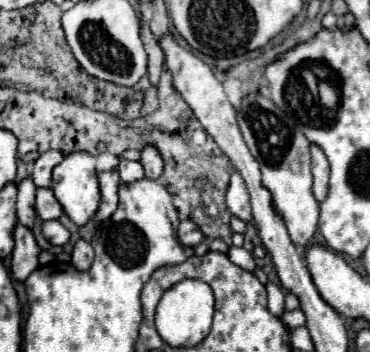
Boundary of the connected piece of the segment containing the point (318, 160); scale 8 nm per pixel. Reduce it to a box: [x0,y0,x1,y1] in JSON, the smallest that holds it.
[311,145,329,203]

